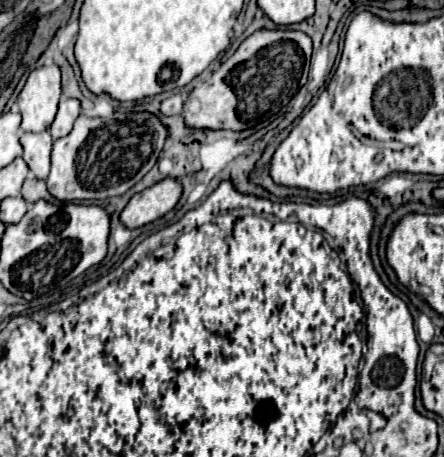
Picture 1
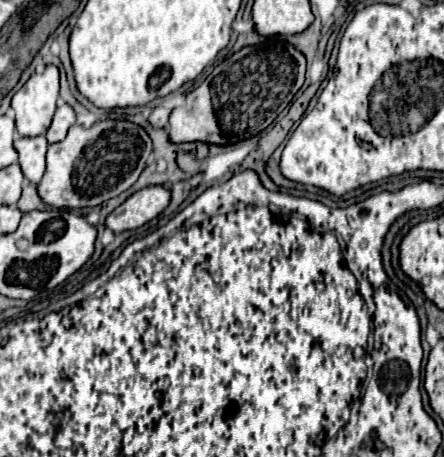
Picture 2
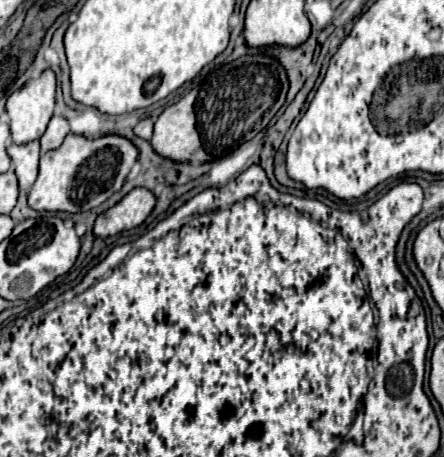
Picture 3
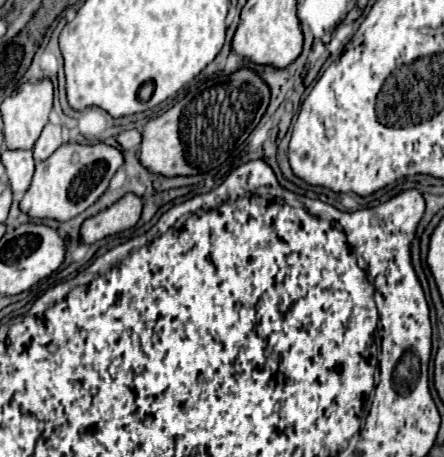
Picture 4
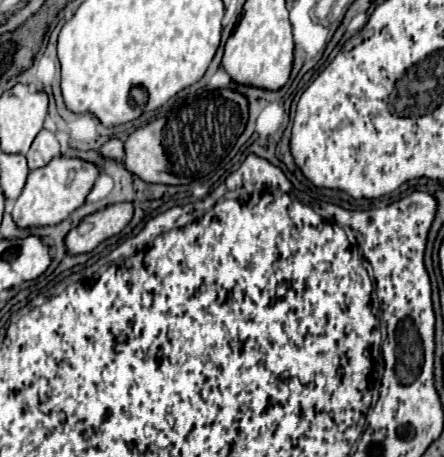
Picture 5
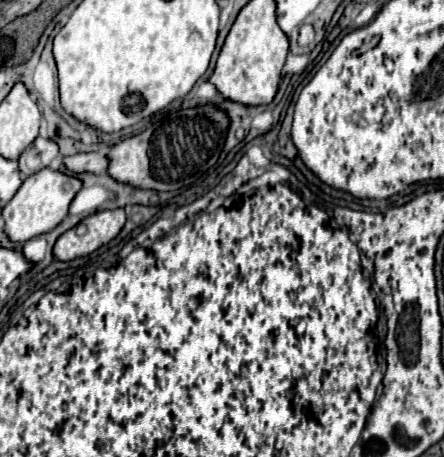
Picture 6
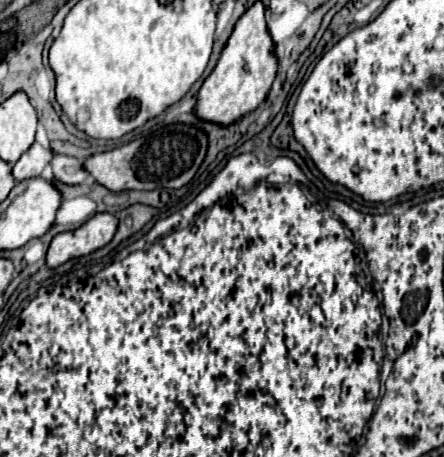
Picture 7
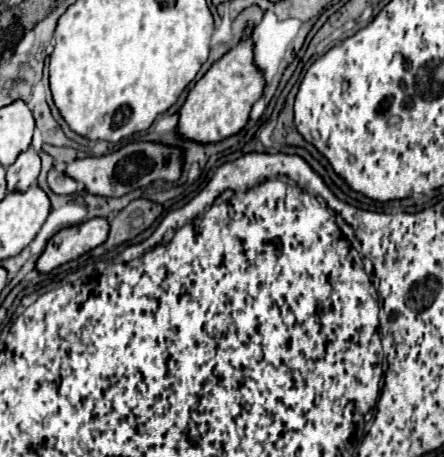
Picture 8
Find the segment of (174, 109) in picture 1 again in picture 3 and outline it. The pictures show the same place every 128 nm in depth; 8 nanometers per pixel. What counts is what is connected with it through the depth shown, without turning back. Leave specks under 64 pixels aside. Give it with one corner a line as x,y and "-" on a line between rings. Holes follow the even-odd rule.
148,116
148,118
140,120
140,122
134,126
134,132
136,132
136,136
150,140
150,138
152,138
152,128
154,128
154,118

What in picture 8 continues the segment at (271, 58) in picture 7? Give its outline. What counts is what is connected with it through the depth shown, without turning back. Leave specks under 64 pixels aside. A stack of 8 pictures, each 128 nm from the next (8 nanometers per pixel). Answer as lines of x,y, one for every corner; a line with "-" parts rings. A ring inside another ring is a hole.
242,38
238,46
226,52
212,68
196,82
190,90
184,106
180,108
178,134
196,142
218,142
244,128
250,118
254,102
262,96
266,84
264,74
254,64
254,42
252,38

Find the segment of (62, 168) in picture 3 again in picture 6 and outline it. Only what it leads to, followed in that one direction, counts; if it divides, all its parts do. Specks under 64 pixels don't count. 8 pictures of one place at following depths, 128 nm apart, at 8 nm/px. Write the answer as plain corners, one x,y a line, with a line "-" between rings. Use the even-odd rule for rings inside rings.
44,168
32,176
28,176
20,190
14,194
14,198
4,206
2,216
6,220
6,234
10,236
10,240
14,242
26,242
34,236
46,234
52,228
56,228
70,210
70,204
74,200
74,196
80,192
82,188
82,180
78,176
72,174
64,174
60,170
52,170
52,168

